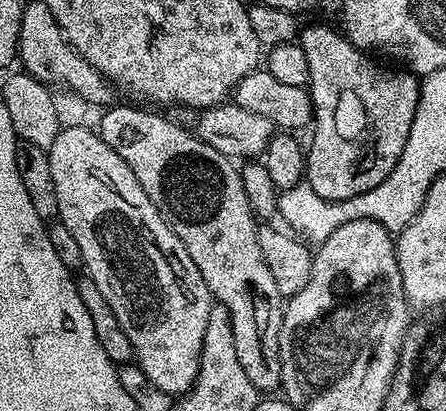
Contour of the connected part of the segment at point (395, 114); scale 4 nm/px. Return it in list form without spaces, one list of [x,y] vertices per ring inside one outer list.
[[[331,23],[312,24],[301,27],[298,43],[306,50],[306,62],[310,62],[310,82],[307,89],[312,93],[314,123],[311,125],[312,141],[307,141],[304,158],[306,182],[327,200],[349,200],[368,191],[374,184],[380,184],[394,170],[402,150],[406,150],[406,138],[410,138],[410,122],[414,122],[414,110],[418,110],[420,80],[407,70],[395,72],[383,68],[371,60],[363,48],[355,48],[344,33]]]

